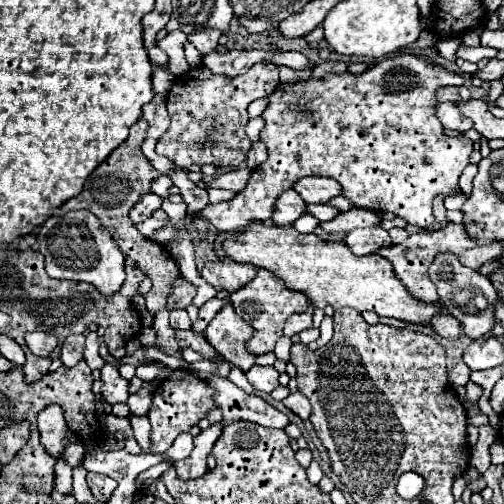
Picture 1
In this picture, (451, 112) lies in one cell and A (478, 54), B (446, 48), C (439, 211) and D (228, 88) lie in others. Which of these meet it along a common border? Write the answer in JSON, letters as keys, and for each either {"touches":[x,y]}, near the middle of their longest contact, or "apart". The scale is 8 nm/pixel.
{"A":"apart","B":"apart","C":"apart","D":"apart"}

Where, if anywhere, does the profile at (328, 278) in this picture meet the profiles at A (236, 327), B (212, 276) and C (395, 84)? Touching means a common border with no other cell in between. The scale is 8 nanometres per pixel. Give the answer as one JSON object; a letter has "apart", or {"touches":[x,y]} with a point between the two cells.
{"A":"apart","B":{"touches":[242,263]},"C":{"touches":[247,226]}}

